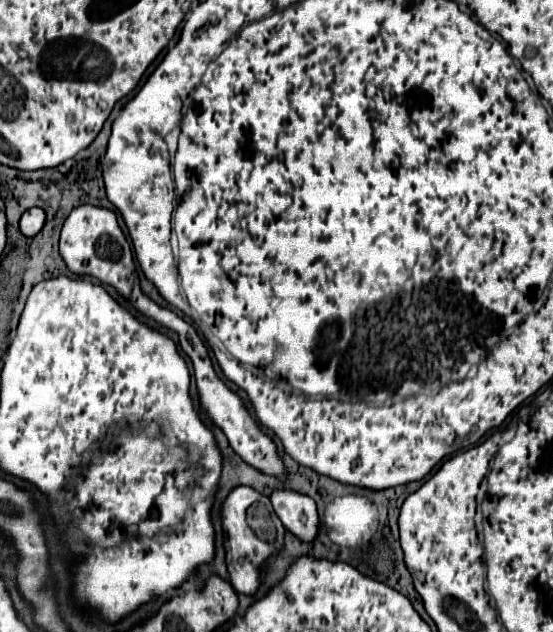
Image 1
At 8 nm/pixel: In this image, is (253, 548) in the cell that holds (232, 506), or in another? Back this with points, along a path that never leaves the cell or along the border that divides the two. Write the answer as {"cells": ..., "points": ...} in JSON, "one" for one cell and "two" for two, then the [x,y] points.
{"cells":"one","points":[[234,518]]}

